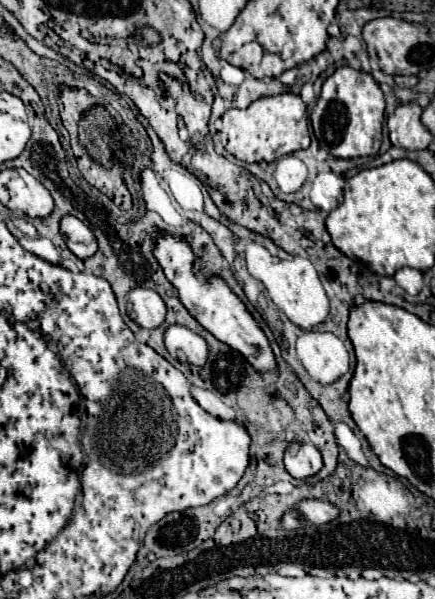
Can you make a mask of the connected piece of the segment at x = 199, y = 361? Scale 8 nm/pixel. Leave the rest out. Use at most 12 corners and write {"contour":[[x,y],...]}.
{"contour":[[183,325],[165,331],[171,357],[191,365],[207,361],[203,337]]}

